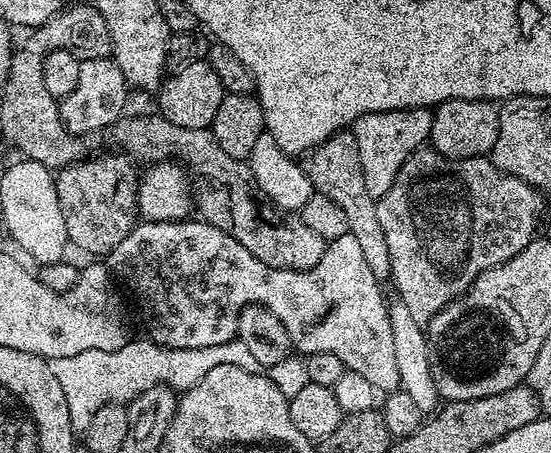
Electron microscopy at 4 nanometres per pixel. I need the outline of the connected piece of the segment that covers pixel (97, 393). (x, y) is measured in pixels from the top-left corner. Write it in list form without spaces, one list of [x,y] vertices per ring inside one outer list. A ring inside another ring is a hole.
[[[146,337],[132,338],[116,351],[86,351],[74,357],[57,357],[50,360],[50,364],[53,377],[57,377],[65,393],[65,418],[76,429],[87,427],[102,406],[126,404],[145,393],[145,389],[166,385],[176,393],[187,391],[197,385],[197,381],[201,381],[209,369],[217,369],[217,365],[239,365],[241,369],[253,372],[260,370],[253,353],[249,353],[249,348],[238,337],[205,349],[169,349],[152,343]]]

